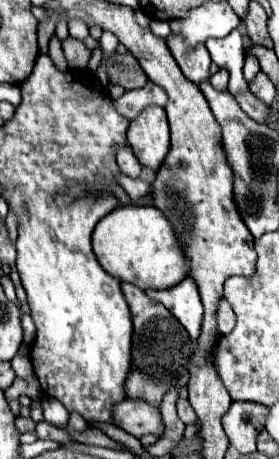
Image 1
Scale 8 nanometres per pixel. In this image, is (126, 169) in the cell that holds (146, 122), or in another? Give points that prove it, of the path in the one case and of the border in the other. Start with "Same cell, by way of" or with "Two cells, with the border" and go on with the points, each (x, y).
Two cells, with the border (128, 146), (133, 150), (135, 157), (137, 157), (139, 163), (141, 163), (144, 169)

